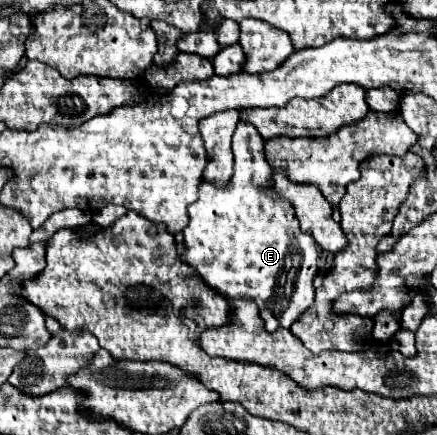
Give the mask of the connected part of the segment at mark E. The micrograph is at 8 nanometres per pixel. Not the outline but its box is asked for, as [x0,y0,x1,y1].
[182,122,318,328]

